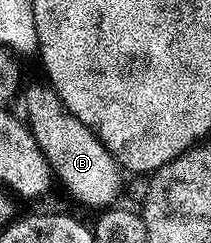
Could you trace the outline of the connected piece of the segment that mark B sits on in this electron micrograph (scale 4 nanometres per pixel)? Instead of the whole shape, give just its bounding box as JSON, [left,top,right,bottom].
[22,82,125,207]

